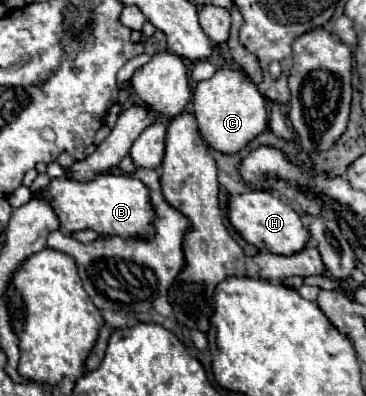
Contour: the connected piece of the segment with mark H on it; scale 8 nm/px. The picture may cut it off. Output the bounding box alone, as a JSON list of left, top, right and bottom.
[229,192,309,256]

